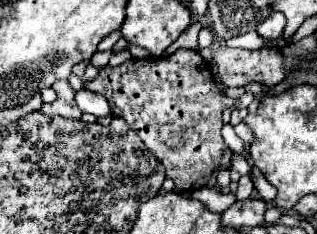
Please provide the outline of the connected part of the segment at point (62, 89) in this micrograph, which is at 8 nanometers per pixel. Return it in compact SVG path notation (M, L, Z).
M57 80L51 88L55 90L57 98L55 98L55 102L45 104L41 108L43 114L47 114L47 116L65 116L65 118L81 118L83 112L75 104L75 90L71 88L71 84L67 80Z

